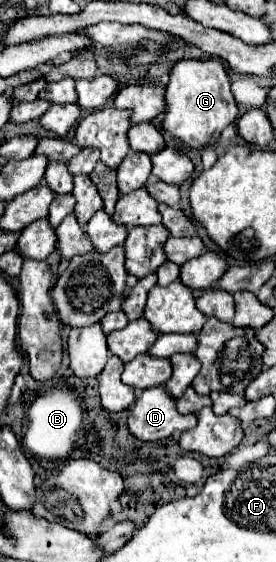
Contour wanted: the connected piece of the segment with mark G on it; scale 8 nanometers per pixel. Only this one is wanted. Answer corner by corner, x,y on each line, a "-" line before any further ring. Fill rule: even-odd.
186,59
178,61
170,71
170,83
166,87
166,115
162,121
162,127
170,131
170,135
182,139
186,145
194,149
202,149
204,145
210,145
216,141
216,137
222,133
222,129
238,119
238,107
236,99
230,91
230,77
218,59

